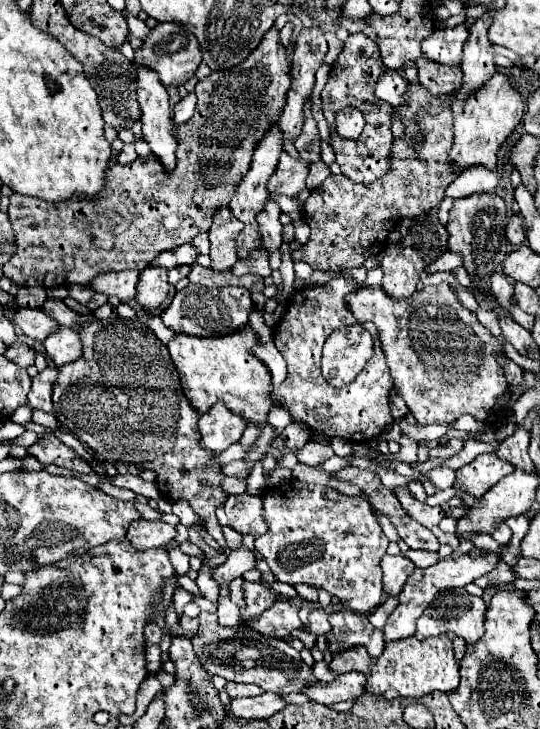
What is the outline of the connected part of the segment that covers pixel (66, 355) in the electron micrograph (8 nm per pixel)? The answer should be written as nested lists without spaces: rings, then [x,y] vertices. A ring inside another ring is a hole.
[[[58,327],[46,341],[44,341],[44,353],[50,359],[54,367],[62,367],[66,363],[76,361],[82,355],[82,341],[76,329],[70,327]]]

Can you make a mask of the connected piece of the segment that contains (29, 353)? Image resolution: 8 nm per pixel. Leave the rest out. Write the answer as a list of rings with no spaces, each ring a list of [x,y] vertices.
[[[18,341],[14,345],[10,345],[7,348],[7,359],[10,359],[12,363],[16,363],[18,367],[24,367],[28,369],[30,365],[34,365],[34,359],[36,359],[36,351],[26,345],[24,341]]]

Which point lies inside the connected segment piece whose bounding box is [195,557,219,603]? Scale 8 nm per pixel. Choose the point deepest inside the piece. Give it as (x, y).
(208, 587)

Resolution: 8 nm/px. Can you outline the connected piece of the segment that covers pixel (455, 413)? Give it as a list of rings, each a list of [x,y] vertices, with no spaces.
[[[446,283],[424,287],[410,299],[392,299],[380,287],[360,287],[346,297],[346,303],[356,319],[368,319],[378,327],[384,355],[388,359],[390,373],[398,395],[406,401],[408,409],[416,417],[418,425],[450,423],[460,415],[472,415],[480,421],[498,421],[498,413],[490,413],[498,407],[498,399],[508,391],[506,375],[494,359],[494,351],[502,351],[500,343],[480,325],[476,315],[462,307],[454,289]]]

